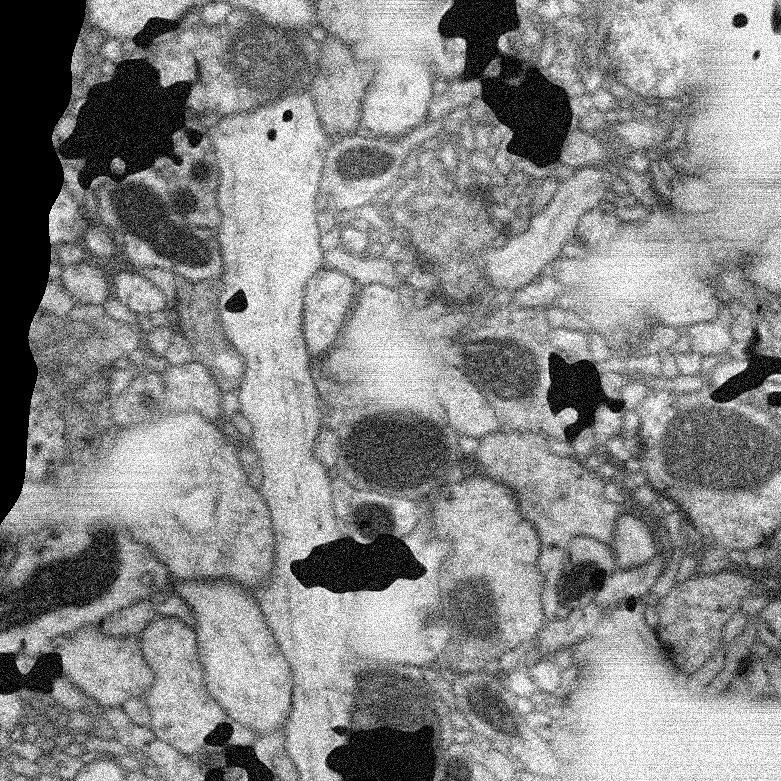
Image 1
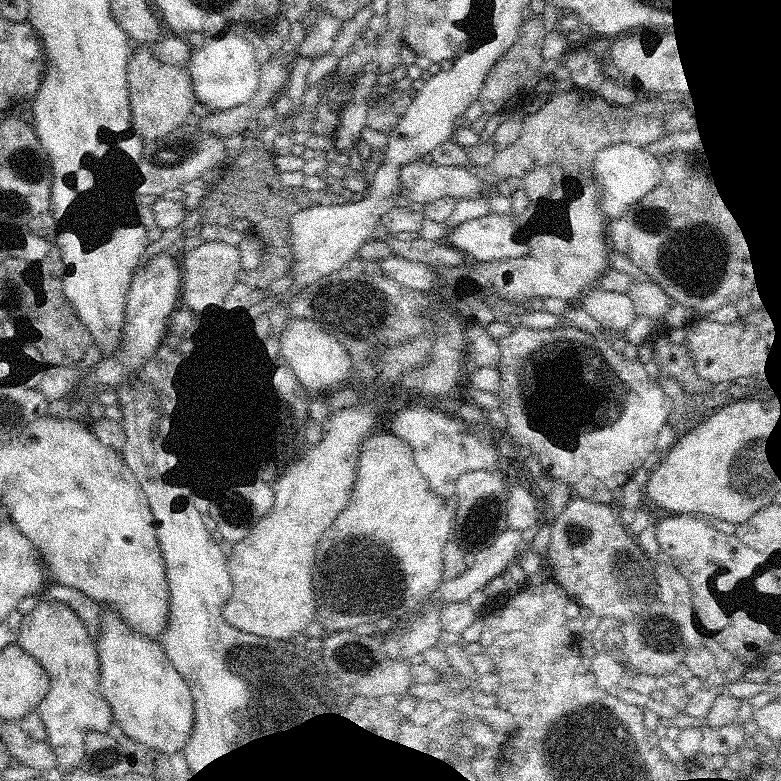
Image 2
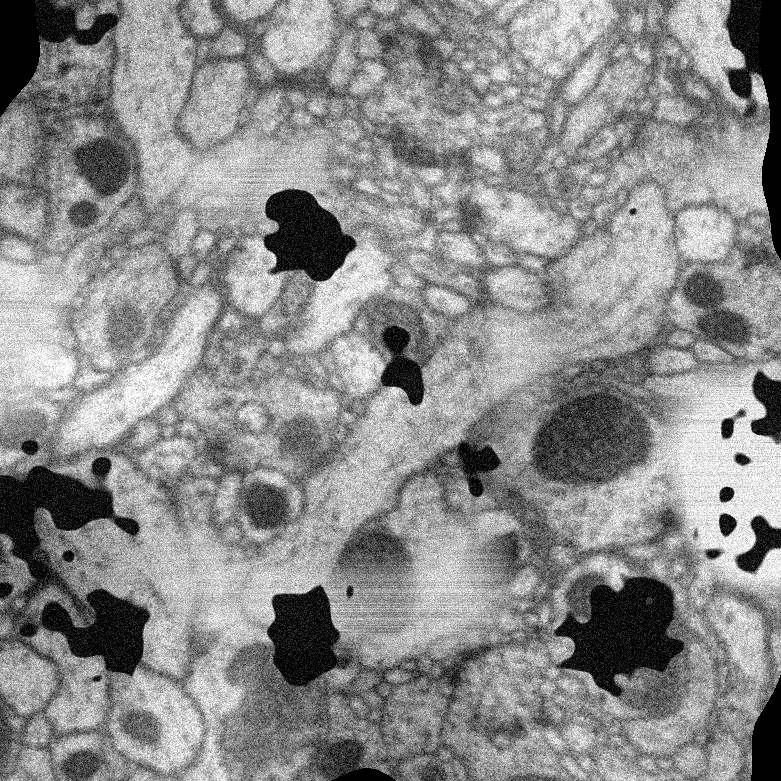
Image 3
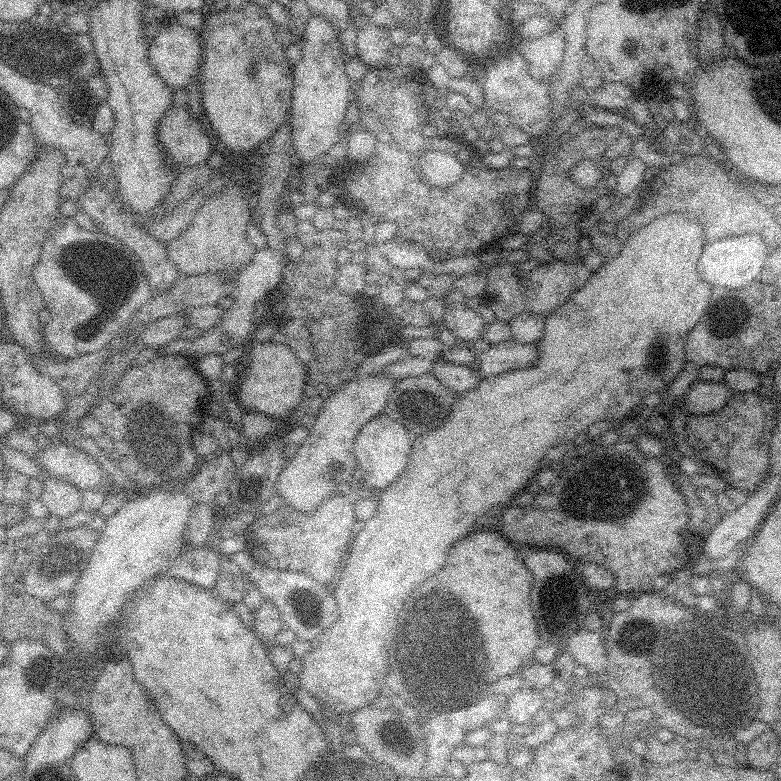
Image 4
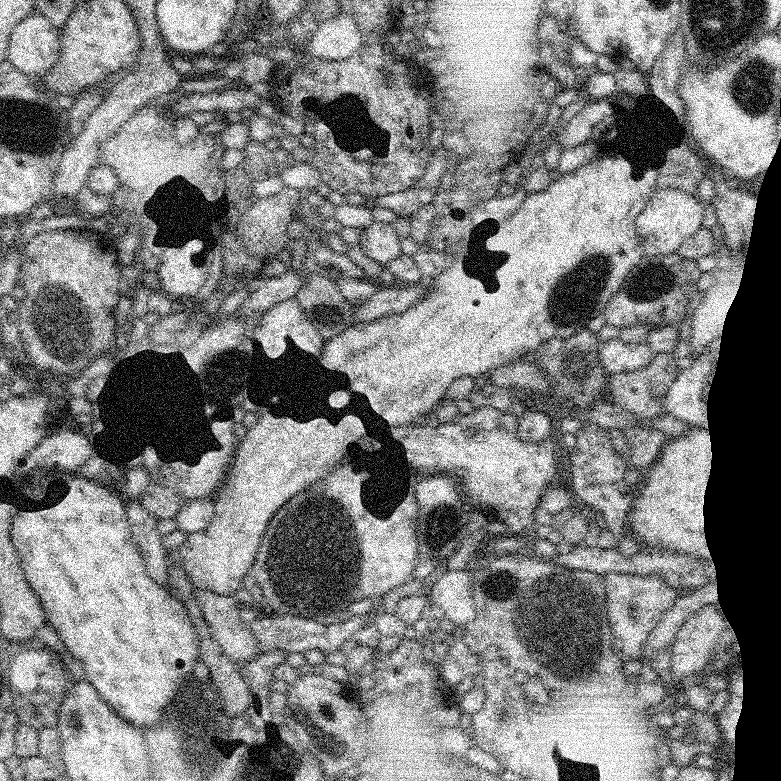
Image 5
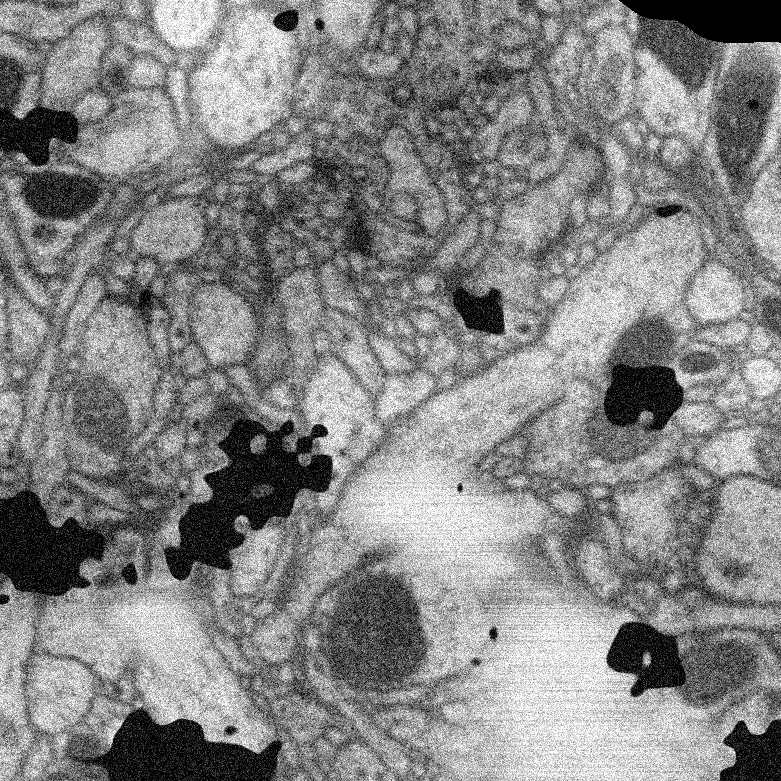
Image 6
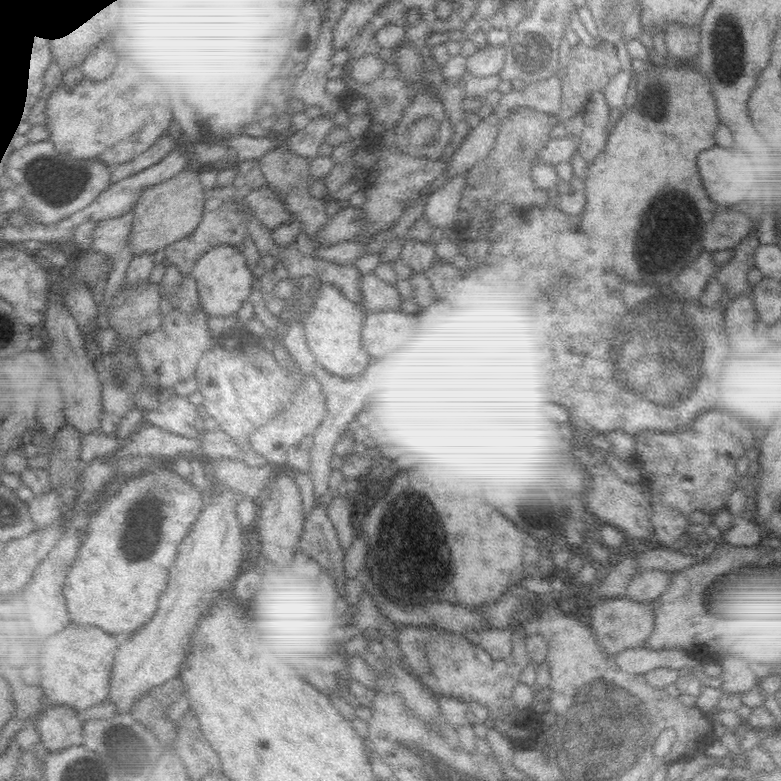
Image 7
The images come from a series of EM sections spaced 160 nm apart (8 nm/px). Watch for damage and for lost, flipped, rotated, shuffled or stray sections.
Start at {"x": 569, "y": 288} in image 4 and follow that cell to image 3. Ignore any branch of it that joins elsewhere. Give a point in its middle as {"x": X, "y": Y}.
{"x": 528, "y": 226}

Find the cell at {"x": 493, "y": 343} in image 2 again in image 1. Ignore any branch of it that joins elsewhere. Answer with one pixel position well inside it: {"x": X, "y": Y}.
{"x": 607, "y": 423}

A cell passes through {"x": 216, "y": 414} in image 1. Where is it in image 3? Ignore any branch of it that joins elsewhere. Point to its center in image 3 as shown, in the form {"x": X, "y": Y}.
{"x": 45, "y": 368}

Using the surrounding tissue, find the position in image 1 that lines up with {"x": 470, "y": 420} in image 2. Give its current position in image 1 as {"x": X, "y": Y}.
{"x": 591, "y": 468}

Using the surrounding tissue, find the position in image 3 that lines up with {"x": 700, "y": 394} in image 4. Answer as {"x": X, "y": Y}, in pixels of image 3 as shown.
{"x": 676, "y": 351}

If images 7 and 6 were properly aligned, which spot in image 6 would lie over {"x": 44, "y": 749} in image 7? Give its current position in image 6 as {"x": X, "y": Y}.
{"x": 17, "y": 755}

